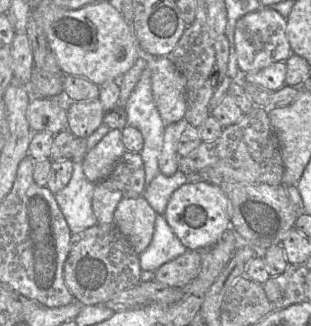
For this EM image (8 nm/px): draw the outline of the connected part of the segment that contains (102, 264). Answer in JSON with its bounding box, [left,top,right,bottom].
[64,223,141,306]

